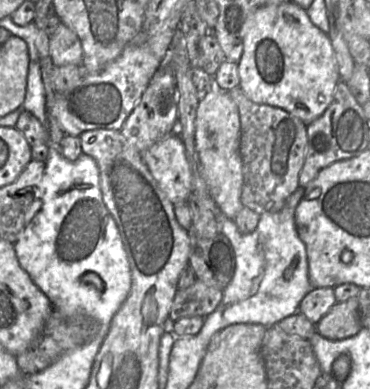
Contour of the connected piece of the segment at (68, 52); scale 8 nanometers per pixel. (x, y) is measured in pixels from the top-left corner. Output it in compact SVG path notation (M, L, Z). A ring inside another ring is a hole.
M60 23L50 36L50 57L53 66L81 65L83 50L78 36Z

